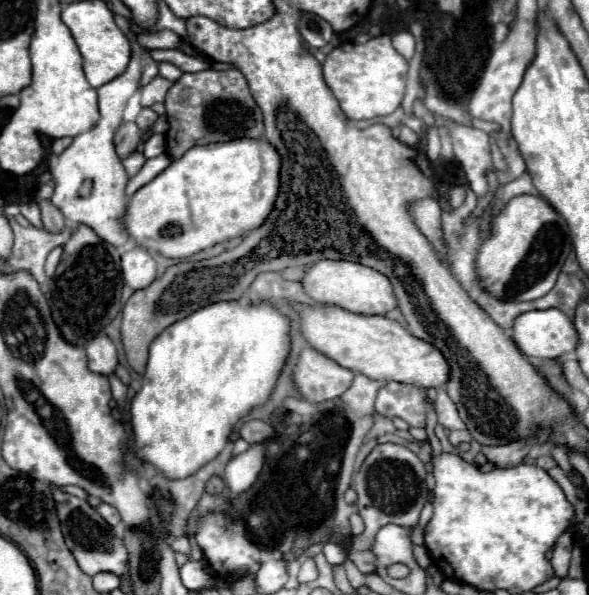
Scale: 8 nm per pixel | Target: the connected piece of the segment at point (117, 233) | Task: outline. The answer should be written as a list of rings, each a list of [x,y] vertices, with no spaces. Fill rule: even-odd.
[[[132,44],[132,58],[126,72],[98,88],[98,106],[102,116],[100,122],[92,130],[76,136],[74,142],[62,154],[49,158],[49,170],[54,180],[54,194],[50,202],[64,214],[68,224],[86,224],[112,246],[124,246],[128,242],[128,232],[124,230],[122,222],[126,214],[124,188],[128,184],[128,176],[120,158],[114,152],[112,136],[122,124],[122,112],[128,98],[136,92],[140,84],[140,54],[140,44]]]

